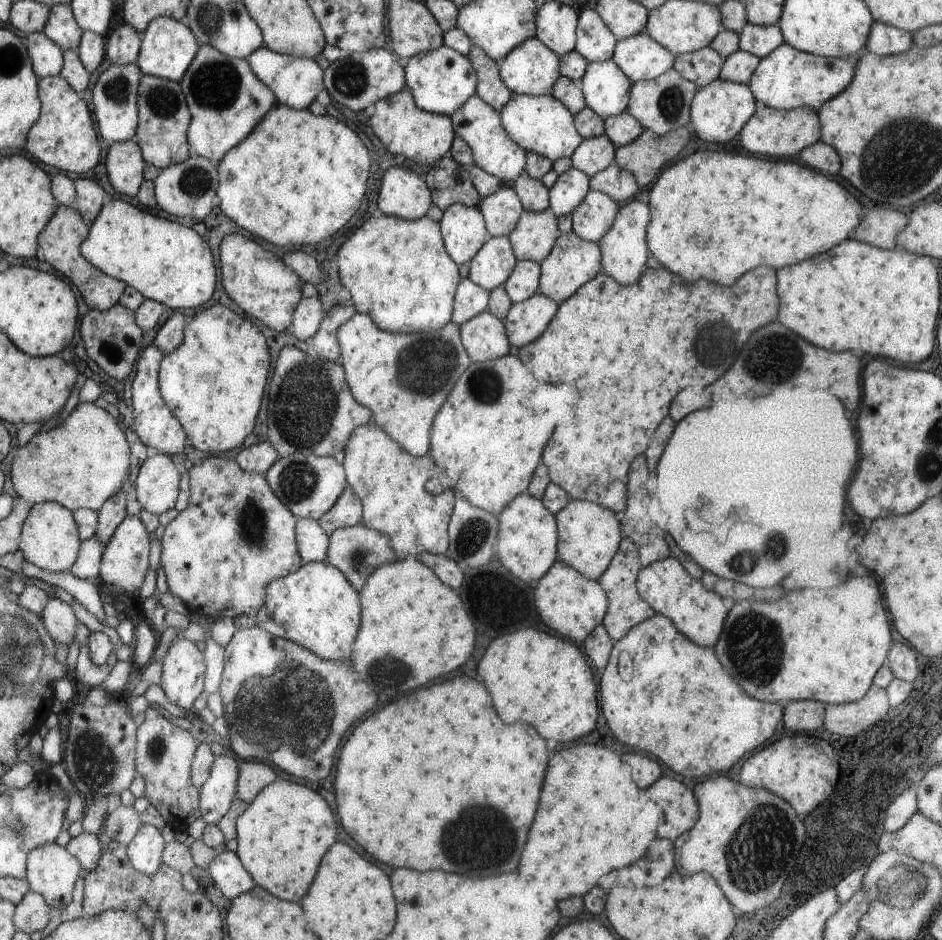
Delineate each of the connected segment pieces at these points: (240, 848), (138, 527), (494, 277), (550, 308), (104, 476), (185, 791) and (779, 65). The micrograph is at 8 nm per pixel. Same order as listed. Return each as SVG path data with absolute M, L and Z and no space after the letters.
M286 780L269 784L259 792L258 798L236 819L237 850L236 854L242 866L250 873L256 885L266 889L272 896L288 902L300 902L312 880L316 878L318 864L323 860L328 848L334 844L338 828L336 818L330 812L328 804L310 788Z
M126 515L103 547L99 566L100 578L110 586L122 588L124 592L136 592L144 584L148 572L148 554L150 554L150 534L146 532L140 518Z
M509 235L492 237L468 262L467 278L491 291L506 282L517 261Z
M540 292L522 302L513 303L505 318L509 341L521 350L530 345L546 330L558 305Z
M92 401L78 403L64 422L48 431L36 433L24 446L19 446L11 468L11 479L20 497L33 505L43 502L61 504L73 512L79 508L97 510L114 495L128 470L130 446L116 419Z
M148 708L145 713L144 722L137 726L135 752L135 769L138 776L144 778L145 797L160 812L166 825L174 828L180 825L181 820L184 821L184 824L189 825L201 817L200 793L191 781L192 759L197 749L195 738L186 729L174 725L168 718L160 715L158 711Z
M783 43L770 55L760 59L755 74L748 80L758 104L764 103L773 109L790 110L796 107L810 107L819 110L827 100L840 94L852 82L859 58L864 54L848 58L821 57L800 52Z

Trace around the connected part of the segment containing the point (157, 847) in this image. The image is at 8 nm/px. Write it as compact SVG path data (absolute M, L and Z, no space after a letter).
M144 823L127 844L127 855L141 873L151 875L163 863L162 853L165 844L161 830Z

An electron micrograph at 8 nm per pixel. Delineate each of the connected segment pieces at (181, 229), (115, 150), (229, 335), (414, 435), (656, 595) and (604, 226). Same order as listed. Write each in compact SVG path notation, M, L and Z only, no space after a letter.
M113 198L104 203L97 219L89 223L90 234L81 246L83 256L108 276L116 277L128 286L136 288L145 299L161 302L172 310L180 308L186 310L186 308L202 308L214 294L218 280L214 256L208 244L192 228L178 224L174 220L158 218L150 212L140 210L140 207Z
M132 139L110 144L106 170L111 185L124 196L136 196L143 177L146 161L137 141Z
M214 304L214 306L194 314L192 320L186 324L182 344L175 351L163 355L159 366L159 387L162 398L165 400L168 408L170 408L174 416L178 417L184 432L191 437L192 446L202 450L202 452L214 452L214 454L217 454L218 452L228 452L232 448L238 448L246 440L246 436L254 430L256 416L258 416L258 410L260 410L260 404L262 404L262 398L264 398L264 388L266 388L268 372L270 372L270 352L268 352L266 338L260 334L260 330L250 320L246 320L240 314L236 314L234 310L230 310L224 304Z
M357 312L338 330L339 343L342 345L343 359L341 364L346 369L347 383L351 393L360 404L371 408L374 413L374 424L379 425L414 456L424 456L432 450L431 431L434 429L435 416L439 414L448 394L456 381L471 363L470 354L462 341L459 325L454 321L435 331L417 333L386 332L372 320L370 315Z
M672 556L643 566L637 574L638 594L658 613L675 621L676 628L700 646L714 646L723 632L724 621L734 602L720 596L703 583L691 576Z
M590 191L571 214L572 228L584 240L598 243L612 228L618 212L618 204L611 196Z

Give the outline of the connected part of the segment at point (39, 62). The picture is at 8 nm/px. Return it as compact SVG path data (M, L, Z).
M44 31L28 33L28 52L31 54L32 64L38 77L59 75L63 70L63 49L50 40Z

